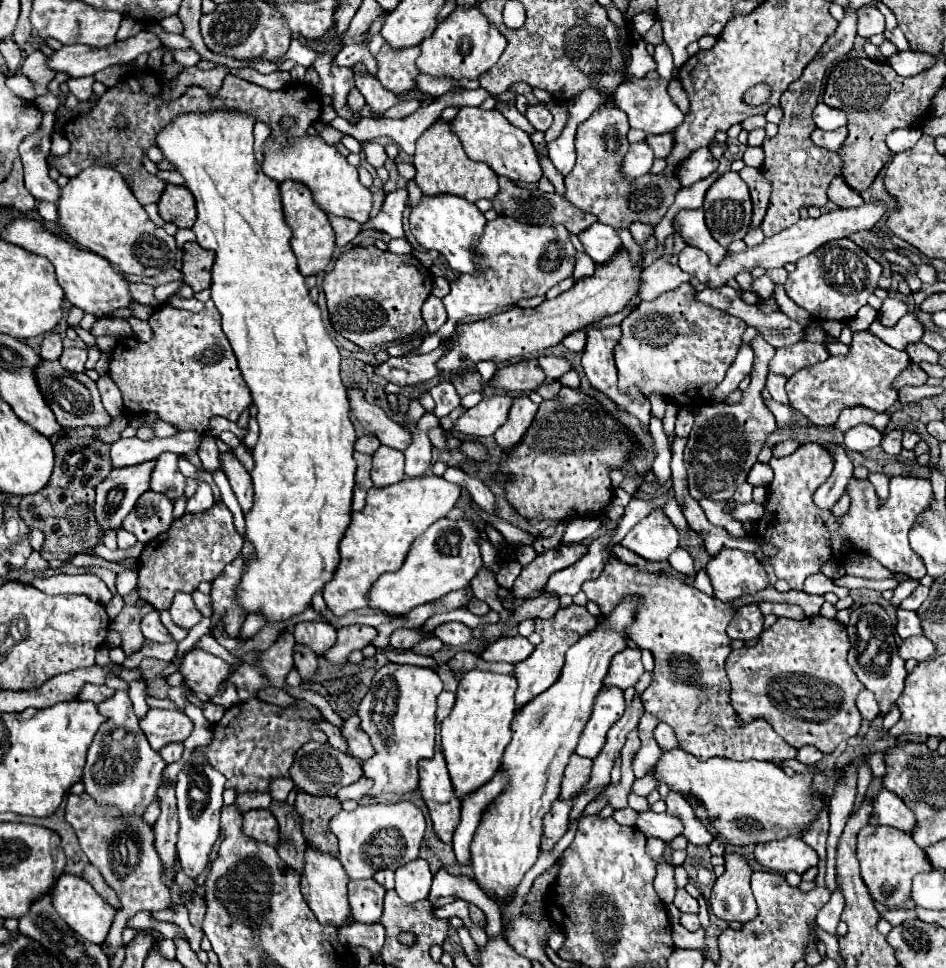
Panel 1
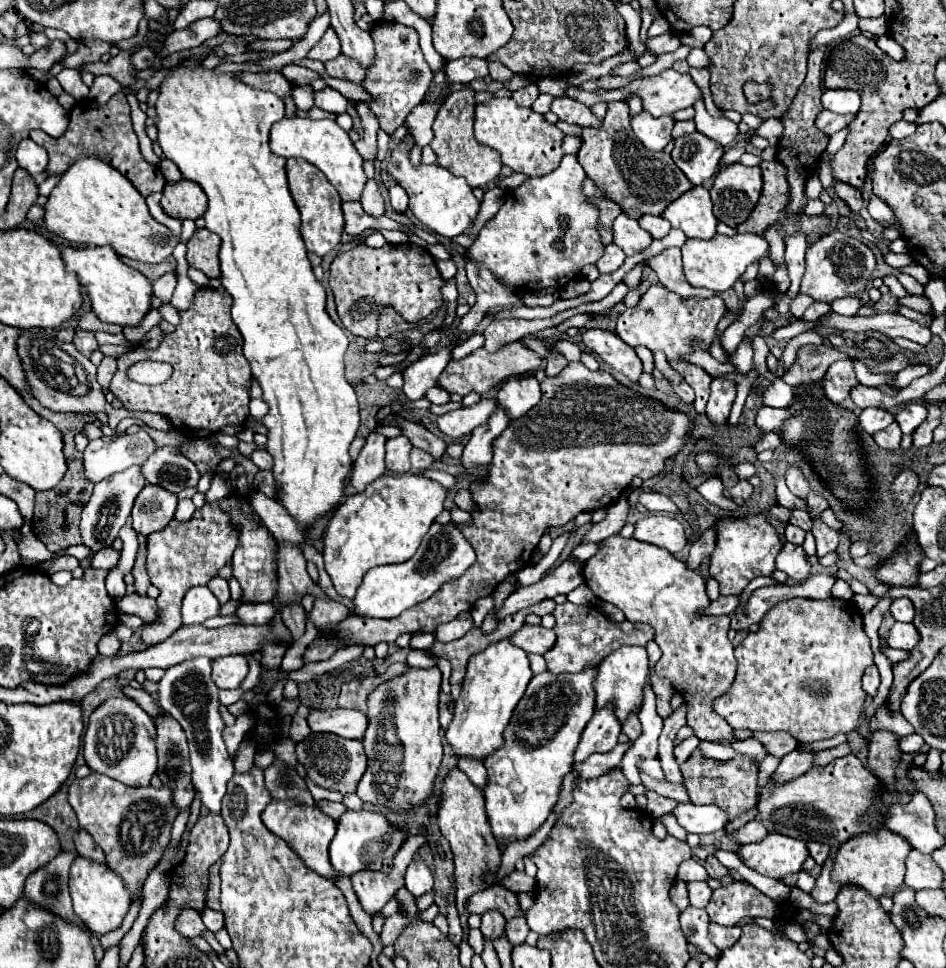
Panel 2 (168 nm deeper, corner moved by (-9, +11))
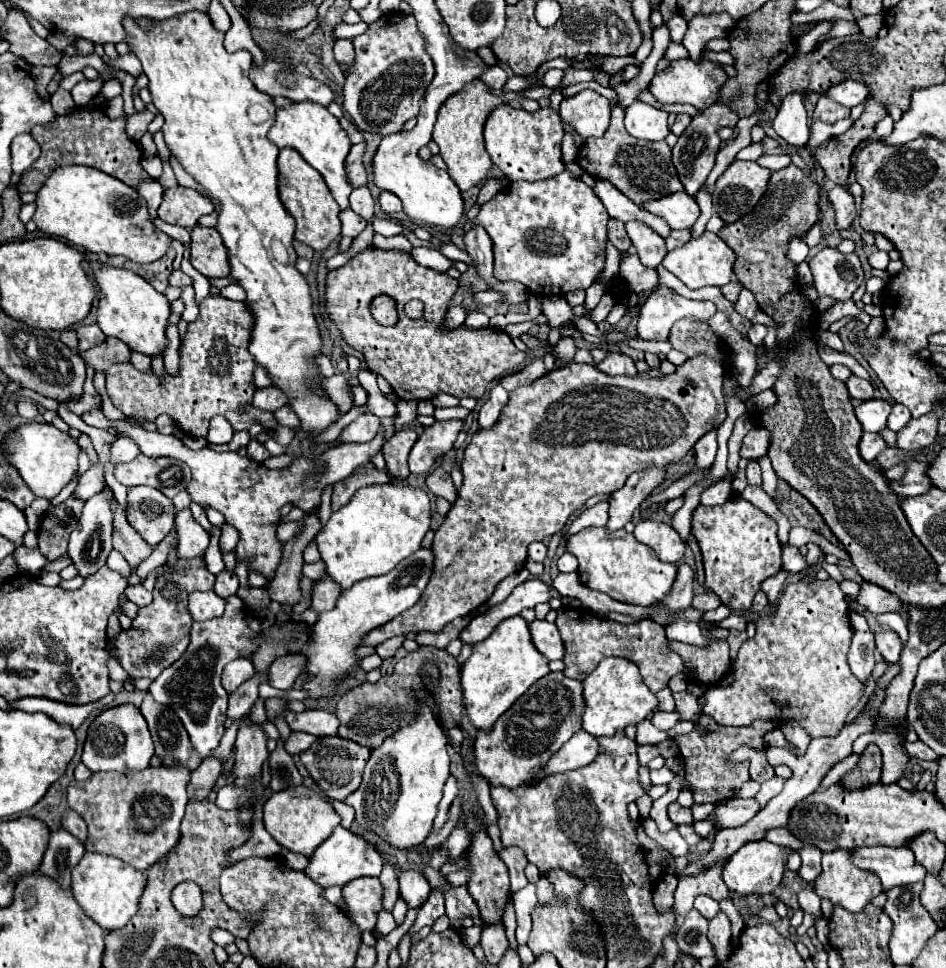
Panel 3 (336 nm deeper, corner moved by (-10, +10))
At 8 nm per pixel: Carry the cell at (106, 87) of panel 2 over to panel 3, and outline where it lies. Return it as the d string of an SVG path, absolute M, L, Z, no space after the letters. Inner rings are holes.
M106 80L104 84L102 84L102 88L100 88L100 94L102 96L120 96L122 94L122 86L120 86L120 82L118 80Z

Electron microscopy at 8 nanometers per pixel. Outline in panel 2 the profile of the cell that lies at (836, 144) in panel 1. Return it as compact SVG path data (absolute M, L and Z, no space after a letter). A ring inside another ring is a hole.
M823 109L819 115L817 115L817 121L815 121L815 127L819 131L823 131L825 135L831 135L843 127L847 127L851 121L853 121L855 115L837 115L837 113L831 113L827 109Z

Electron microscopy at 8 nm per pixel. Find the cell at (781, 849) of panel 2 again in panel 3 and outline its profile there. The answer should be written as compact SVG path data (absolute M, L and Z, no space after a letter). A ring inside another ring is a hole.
M758 840L758 842L750 842L746 844L746 848L740 848L734 856L730 856L722 878L726 882L726 886L734 892L740 894L770 894L776 888L780 888L782 878L784 878L784 870L786 870L786 860L792 854L792 848L782 848L780 844L772 844L768 840Z

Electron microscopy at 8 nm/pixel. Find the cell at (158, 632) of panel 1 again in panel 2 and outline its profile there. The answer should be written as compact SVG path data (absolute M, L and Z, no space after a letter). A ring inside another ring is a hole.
M139 593L125 595L121 601L117 601L117 609L119 609L119 613L129 613L129 615L141 617L145 623L153 621L157 615L155 599L151 599L147 595L139 595Z

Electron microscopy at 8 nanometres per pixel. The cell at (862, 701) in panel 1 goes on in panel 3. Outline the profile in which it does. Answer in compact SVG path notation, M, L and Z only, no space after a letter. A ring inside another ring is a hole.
M854 632L848 662L852 674L866 684L874 670L874 632Z

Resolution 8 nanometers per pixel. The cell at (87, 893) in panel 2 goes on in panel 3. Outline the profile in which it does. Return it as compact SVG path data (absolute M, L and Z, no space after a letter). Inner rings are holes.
M86 852L72 872L72 894L76 902L82 906L86 916L96 920L96 924L106 932L126 926L126 922L136 914L144 884L146 884L144 872L138 872L132 866L122 864L122 860L118 858L94 852Z

